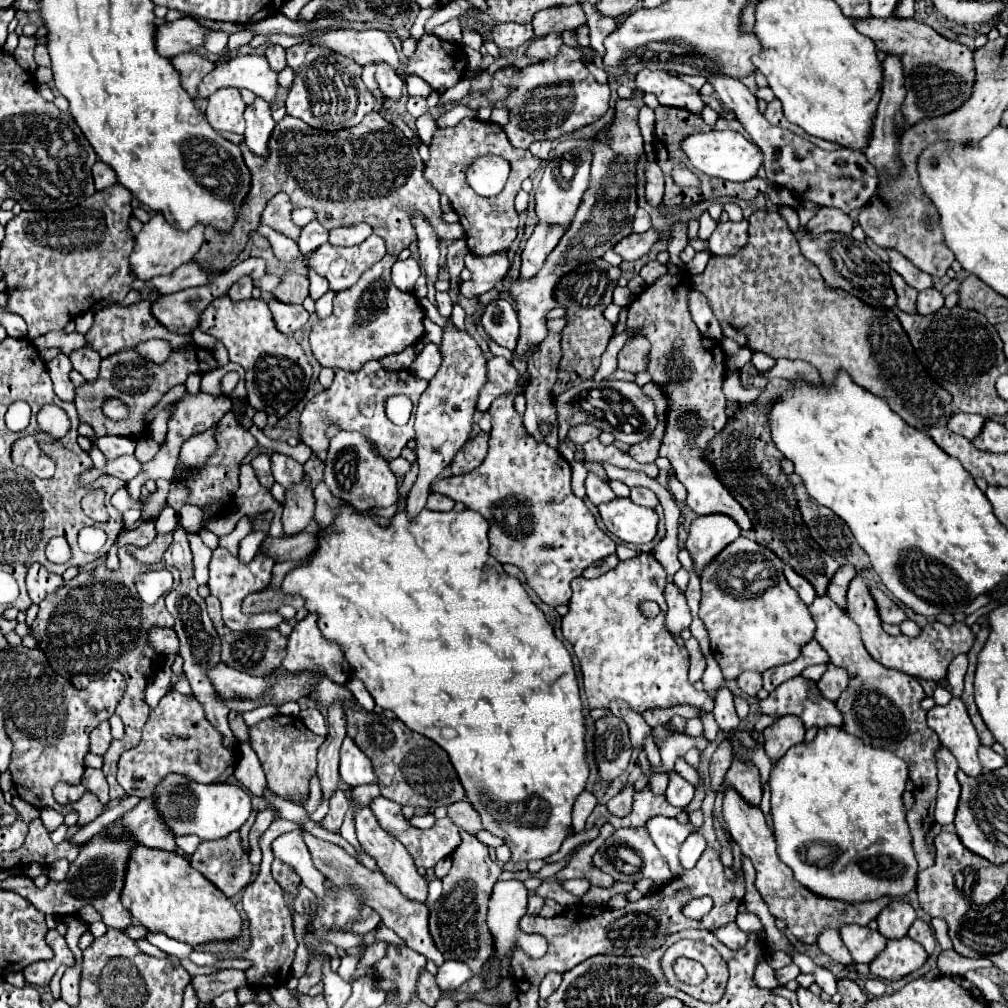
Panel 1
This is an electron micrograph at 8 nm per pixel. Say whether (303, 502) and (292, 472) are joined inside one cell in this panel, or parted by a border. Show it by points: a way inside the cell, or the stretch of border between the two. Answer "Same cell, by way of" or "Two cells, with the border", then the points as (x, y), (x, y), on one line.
Two cells, with the border (286, 490), (292, 489), (294, 486), (300, 485), (303, 482), (303, 479), (306, 477)

